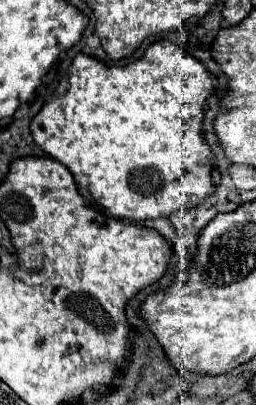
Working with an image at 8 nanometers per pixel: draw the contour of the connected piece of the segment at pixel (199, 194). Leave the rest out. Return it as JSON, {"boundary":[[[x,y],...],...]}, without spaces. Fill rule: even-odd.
{"boundary":[[[158,40],[154,42],[144,58],[128,64],[128,66],[106,66],[104,62],[92,58],[92,56],[86,56],[86,54],[78,54],[72,62],[72,66],[68,68],[68,74],[60,80],[60,86],[56,88],[56,92],[52,94],[52,98],[48,98],[48,102],[42,106],[42,110],[32,118],[32,124],[30,124],[30,132],[36,140],[36,144],[48,154],[52,156],[54,160],[62,162],[72,174],[74,174],[74,180],[80,188],[80,192],[96,202],[98,206],[102,206],[106,210],[106,214],[112,214],[114,218],[118,220],[132,220],[132,222],[142,222],[142,220],[148,220],[148,218],[160,218],[160,216],[172,216],[176,212],[182,212],[186,206],[188,210],[190,208],[196,208],[198,204],[202,204],[208,196],[212,196],[216,192],[216,182],[214,182],[214,154],[212,154],[212,148],[206,144],[206,138],[204,138],[204,132],[202,132],[202,122],[204,122],[204,114],[206,114],[206,102],[208,98],[216,92],[216,76],[204,66],[204,62],[200,62],[198,58],[194,56],[188,56],[184,54],[174,42],[170,40]]]}

